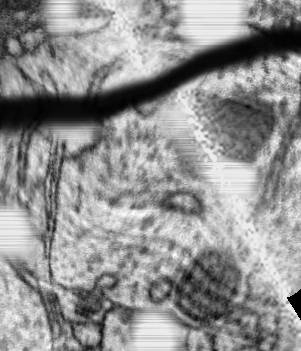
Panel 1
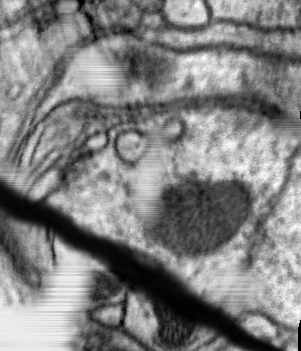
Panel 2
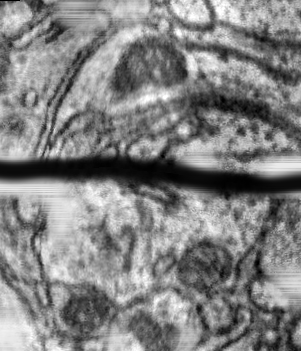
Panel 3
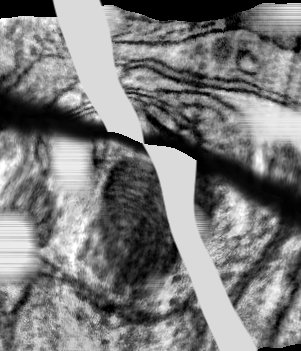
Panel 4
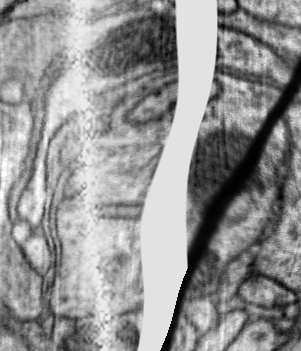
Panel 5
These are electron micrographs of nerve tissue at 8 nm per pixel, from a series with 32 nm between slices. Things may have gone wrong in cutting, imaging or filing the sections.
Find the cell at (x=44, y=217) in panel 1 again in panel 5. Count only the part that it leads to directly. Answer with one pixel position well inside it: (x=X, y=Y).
(x=36, y=250)

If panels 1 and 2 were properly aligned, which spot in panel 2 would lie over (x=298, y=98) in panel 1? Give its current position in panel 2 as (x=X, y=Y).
(x=283, y=177)

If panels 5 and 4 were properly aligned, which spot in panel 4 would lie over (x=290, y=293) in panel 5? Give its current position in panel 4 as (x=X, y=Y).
(x=13, y=308)

